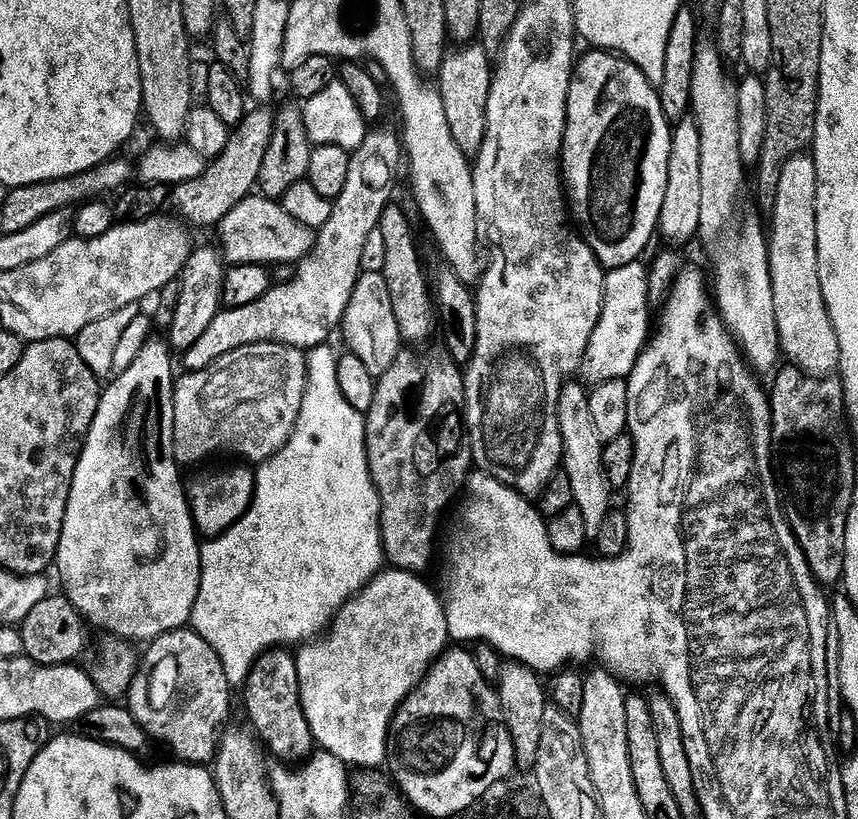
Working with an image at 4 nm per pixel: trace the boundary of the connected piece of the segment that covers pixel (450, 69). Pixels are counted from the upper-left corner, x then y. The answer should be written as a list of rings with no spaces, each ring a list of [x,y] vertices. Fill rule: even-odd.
[[[473,42],[455,50],[445,55],[444,65],[438,73],[438,87],[446,110],[446,122],[450,126],[450,134],[454,134],[454,142],[458,142],[458,150],[462,150],[464,156],[474,158],[482,150],[482,142],[486,138],[486,114],[494,64],[488,61],[488,49],[479,43]]]

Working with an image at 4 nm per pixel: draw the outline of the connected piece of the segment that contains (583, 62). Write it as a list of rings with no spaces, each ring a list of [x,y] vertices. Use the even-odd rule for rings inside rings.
[[[592,50],[589,53],[589,56],[579,57],[568,91],[562,179],[566,185],[571,215],[582,229],[588,244],[599,255],[600,263],[612,268],[621,268],[624,264],[637,263],[641,259],[644,247],[651,242],[652,235],[657,235],[660,205],[664,203],[668,189],[673,125],[664,117],[659,91],[644,77],[637,64],[607,50]],[[592,196],[596,196],[598,206],[592,206]],[[627,200],[632,204],[652,204],[648,208],[648,216],[636,208],[624,212],[624,203]],[[611,216],[621,220],[621,224],[608,220]]]

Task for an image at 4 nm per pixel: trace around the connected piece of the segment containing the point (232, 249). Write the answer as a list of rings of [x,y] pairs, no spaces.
[[[253,194],[234,206],[218,225],[219,251],[229,265],[292,264],[304,259],[314,247],[313,229],[298,223],[286,212],[280,202]]]

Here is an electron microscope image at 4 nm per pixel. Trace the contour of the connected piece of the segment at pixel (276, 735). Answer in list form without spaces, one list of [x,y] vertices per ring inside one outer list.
[[[289,651],[265,652],[257,660],[252,673],[248,676],[248,683],[242,690],[244,708],[252,719],[253,726],[251,727],[255,735],[263,741],[270,752],[272,750],[273,754],[280,759],[277,761],[300,760],[299,762],[304,762],[313,755],[314,741],[310,726],[306,722],[306,714],[302,710],[296,658],[295,655],[287,652]]]

